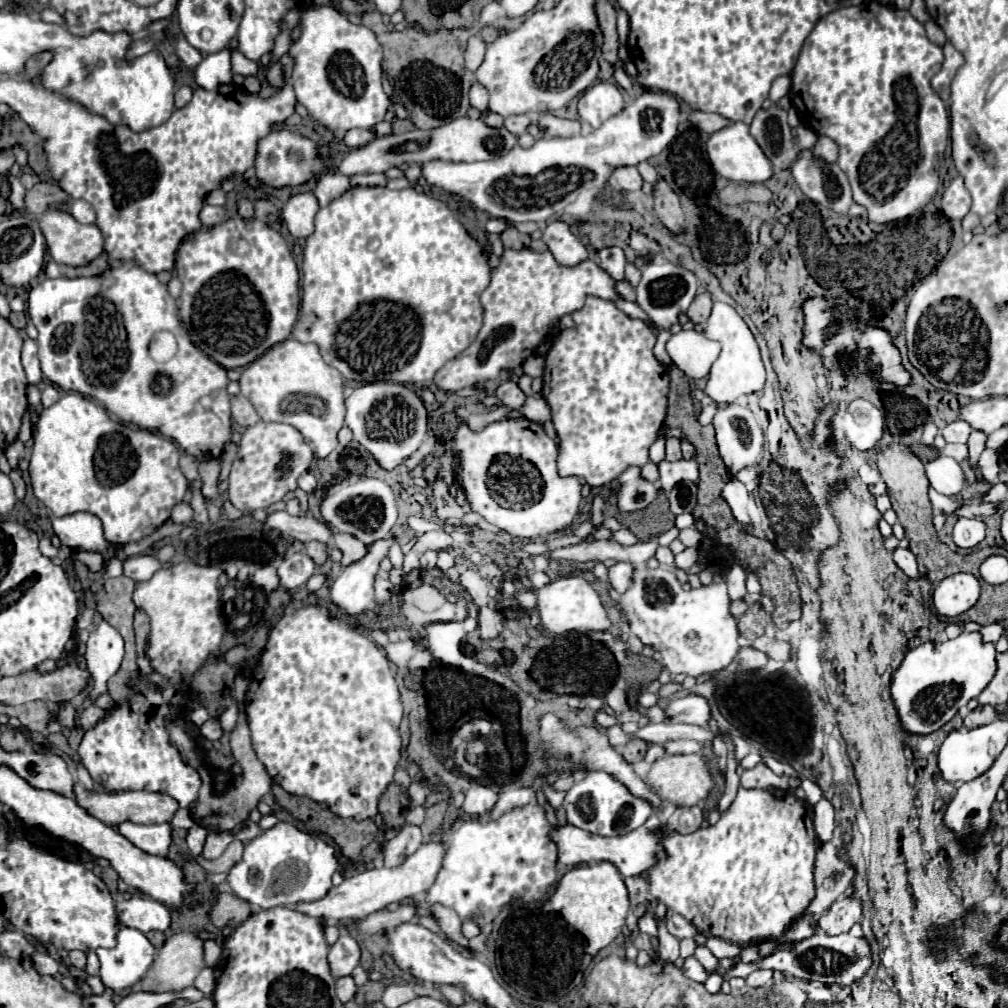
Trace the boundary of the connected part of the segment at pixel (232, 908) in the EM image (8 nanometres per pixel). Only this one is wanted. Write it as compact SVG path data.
M219 894L215 906L209 912L209 918L215 926L223 928L237 928L239 924L243 924L243 920L247 920L253 914L251 904L247 904L245 900L239 900L233 894Z

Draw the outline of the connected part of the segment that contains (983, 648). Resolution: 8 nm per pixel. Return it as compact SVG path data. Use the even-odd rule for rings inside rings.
M963 632L955 640L923 642L911 648L891 674L889 694L901 728L913 736L927 736L947 724L961 706L977 698L995 674L995 646L983 644L981 634Z

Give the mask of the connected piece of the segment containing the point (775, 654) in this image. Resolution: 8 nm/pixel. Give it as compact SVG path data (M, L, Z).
M761 636L757 642L753 642L753 646L763 650L767 656L771 656L775 660L781 660L781 662L787 662L791 658L791 646L783 640L777 640L777 638Z

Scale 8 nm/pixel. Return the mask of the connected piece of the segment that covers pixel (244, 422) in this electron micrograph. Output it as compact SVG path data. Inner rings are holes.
M245 396L231 398L231 412L233 412L233 422L239 426L251 426L259 420L253 404Z

